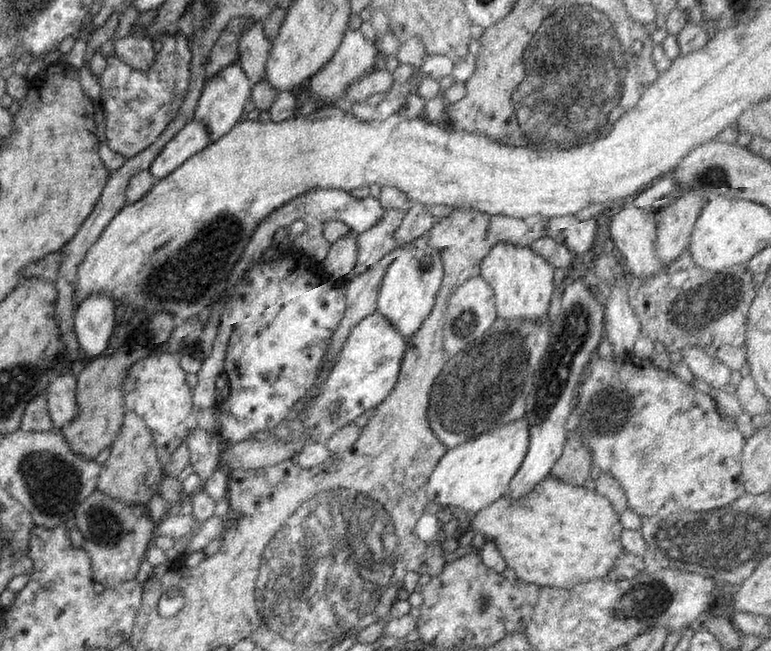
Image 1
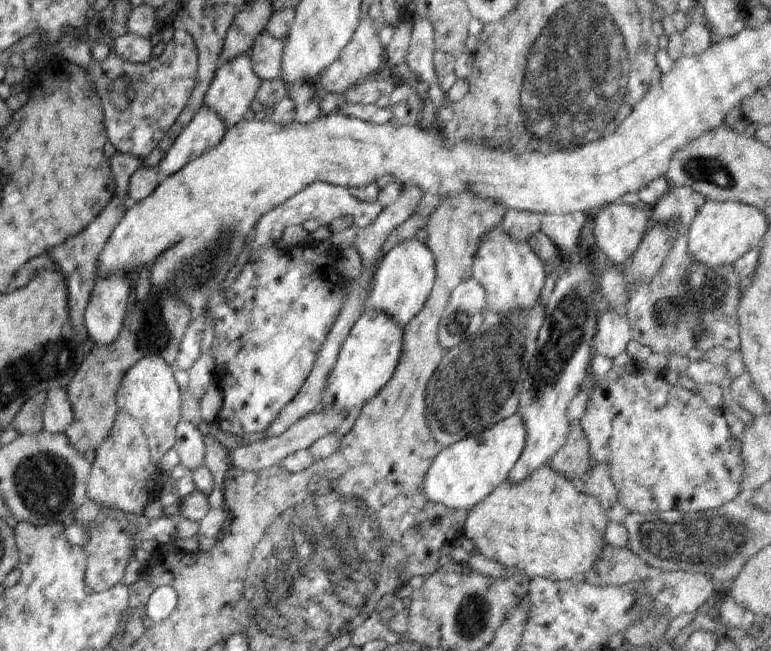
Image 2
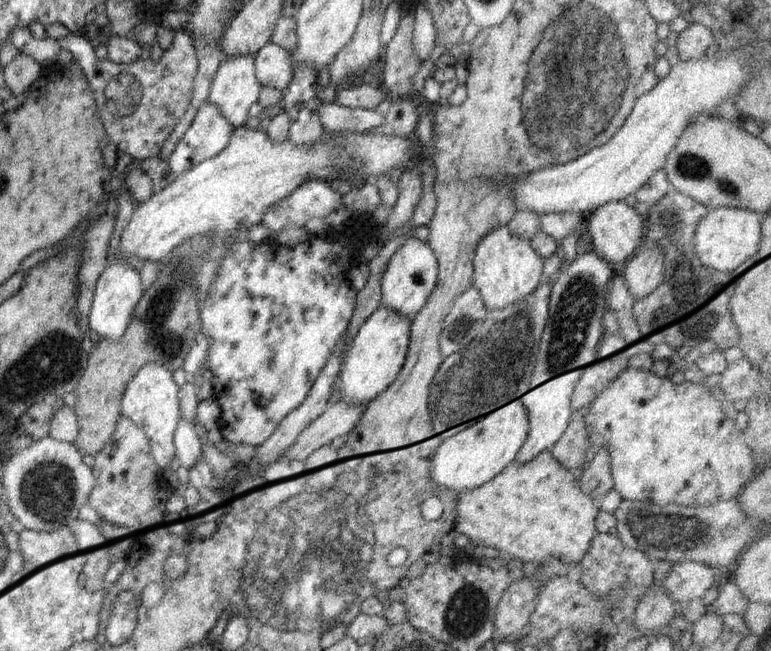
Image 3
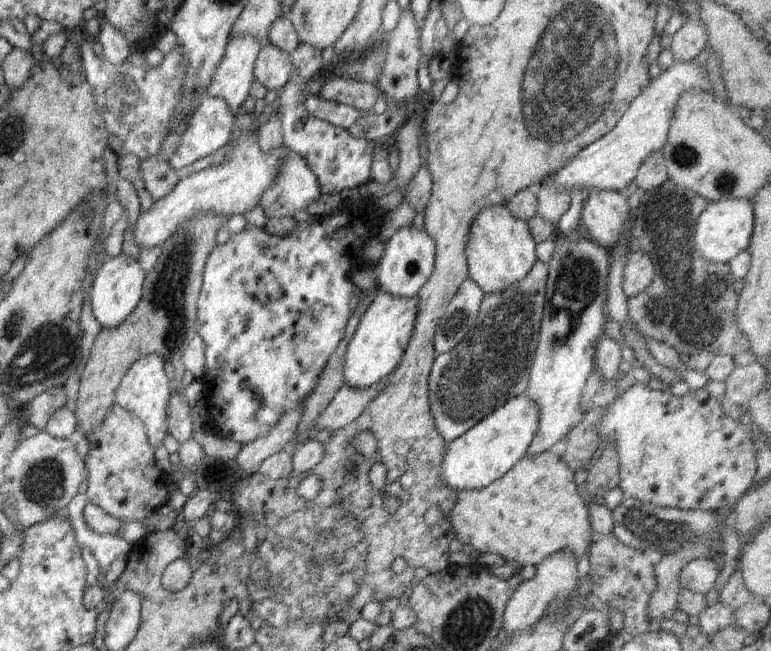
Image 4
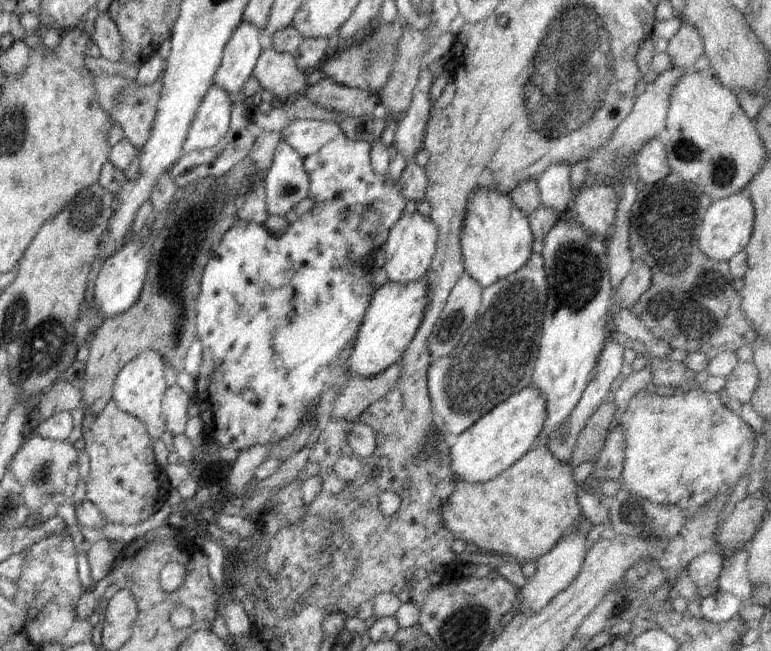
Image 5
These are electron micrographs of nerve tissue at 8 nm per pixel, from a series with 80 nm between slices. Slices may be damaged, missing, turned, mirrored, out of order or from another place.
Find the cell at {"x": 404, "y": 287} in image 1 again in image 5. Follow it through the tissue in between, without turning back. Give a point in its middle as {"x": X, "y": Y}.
{"x": 411, "y": 245}

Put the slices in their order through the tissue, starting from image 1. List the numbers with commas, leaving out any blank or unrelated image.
1, 2, 3, 4, 5

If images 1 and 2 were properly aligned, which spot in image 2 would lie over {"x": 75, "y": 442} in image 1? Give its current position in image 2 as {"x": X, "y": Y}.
{"x": 67, "y": 444}

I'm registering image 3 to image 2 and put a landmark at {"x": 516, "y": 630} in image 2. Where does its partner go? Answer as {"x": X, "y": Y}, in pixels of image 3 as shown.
{"x": 513, "y": 623}

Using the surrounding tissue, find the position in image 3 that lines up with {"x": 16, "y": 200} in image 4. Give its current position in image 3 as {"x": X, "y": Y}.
{"x": 17, "y": 202}

